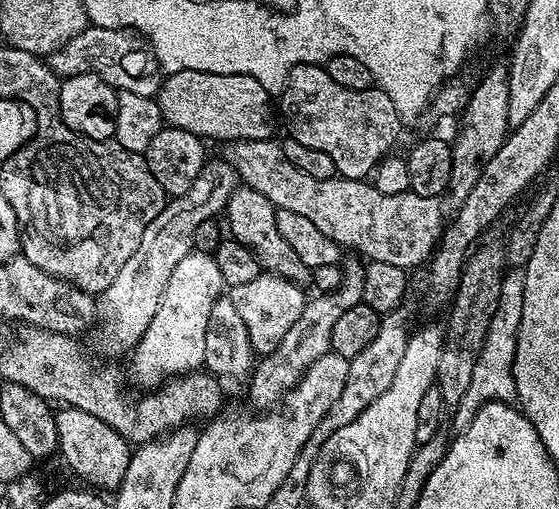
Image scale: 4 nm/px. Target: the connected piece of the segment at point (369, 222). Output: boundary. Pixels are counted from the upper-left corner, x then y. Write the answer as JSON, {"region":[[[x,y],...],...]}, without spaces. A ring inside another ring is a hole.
{"region":[[[274,139],[235,141],[232,149],[232,164],[239,178],[249,188],[267,197],[275,210],[296,211],[296,215],[304,215],[304,219],[311,221],[319,231],[324,231],[328,239],[340,247],[346,248],[347,245],[350,251],[360,254],[367,262],[393,263],[395,267],[413,271],[431,258],[442,236],[443,202],[439,198],[412,192],[384,195],[365,180],[349,181],[337,175],[332,179],[312,179],[312,175],[304,175],[300,167],[288,160],[281,144]]]}

